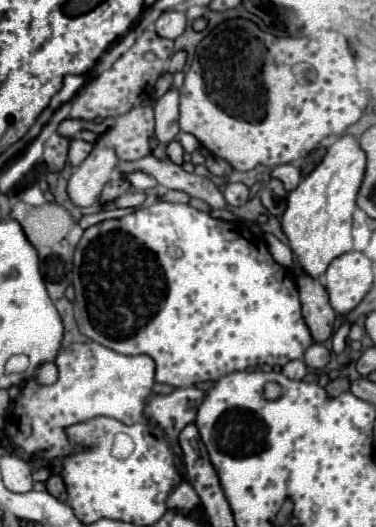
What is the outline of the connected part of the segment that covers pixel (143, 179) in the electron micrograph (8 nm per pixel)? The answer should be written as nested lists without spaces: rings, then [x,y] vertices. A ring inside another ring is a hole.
[[[133,172],[133,174],[123,174],[123,178],[127,178],[131,182],[131,186],[135,190],[149,190],[153,186],[157,186],[155,178],[151,178],[149,174],[143,174],[143,172]]]

